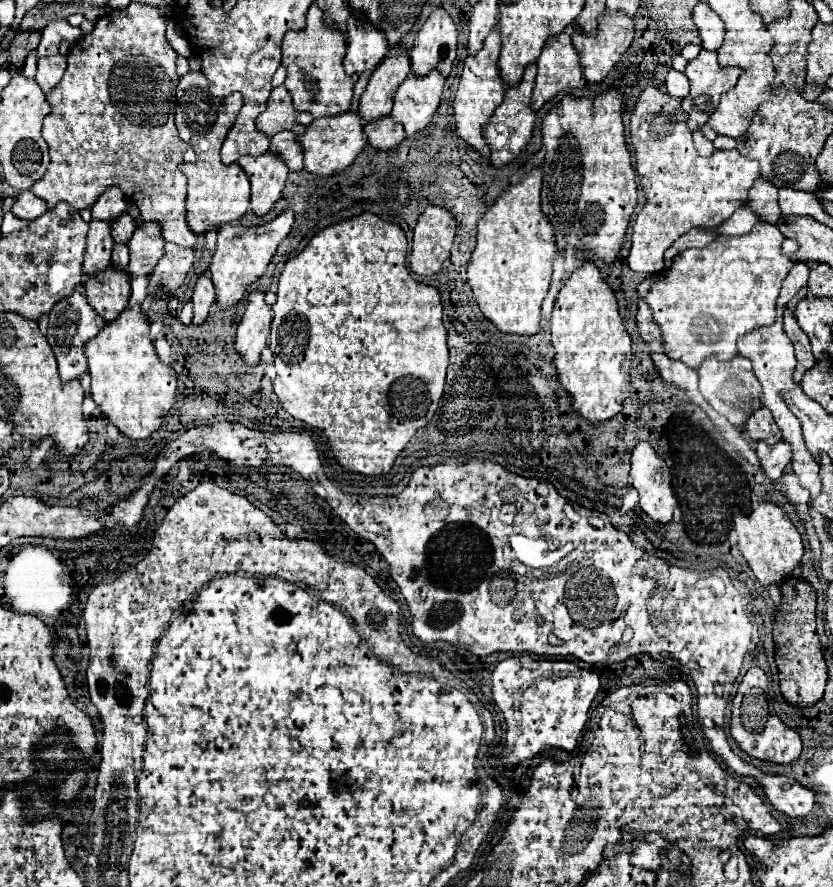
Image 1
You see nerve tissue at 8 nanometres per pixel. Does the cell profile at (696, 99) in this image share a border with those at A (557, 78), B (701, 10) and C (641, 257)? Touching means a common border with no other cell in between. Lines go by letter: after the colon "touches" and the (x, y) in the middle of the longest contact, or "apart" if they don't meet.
A: apart
B: touches (709, 49)
C: touches (687, 117)

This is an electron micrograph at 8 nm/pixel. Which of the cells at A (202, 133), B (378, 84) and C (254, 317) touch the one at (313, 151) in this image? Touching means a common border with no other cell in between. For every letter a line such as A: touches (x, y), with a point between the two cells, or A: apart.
A: apart
B: touches (360, 117)
C: apart

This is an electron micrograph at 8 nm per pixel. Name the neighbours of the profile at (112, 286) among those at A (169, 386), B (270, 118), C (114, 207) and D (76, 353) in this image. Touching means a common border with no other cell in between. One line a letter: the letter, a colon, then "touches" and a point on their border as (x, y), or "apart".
A: touches (116, 317)
B: apart
C: apart
D: touches (94, 310)

